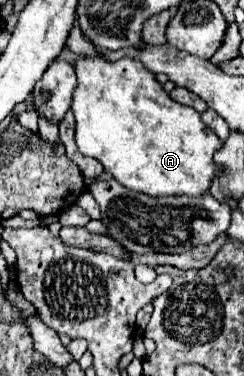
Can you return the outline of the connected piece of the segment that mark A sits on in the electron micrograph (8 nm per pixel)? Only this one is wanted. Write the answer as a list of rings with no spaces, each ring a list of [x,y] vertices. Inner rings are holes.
[[[100,56],[96,58],[78,58],[76,62],[76,74],[78,74],[78,86],[74,90],[74,102],[72,102],[72,110],[74,110],[74,116],[76,116],[76,144],[78,144],[78,150],[86,156],[92,156],[96,158],[102,166],[104,166],[104,172],[112,174],[112,178],[122,184],[124,188],[132,190],[132,192],[142,192],[142,194],[148,194],[148,196],[190,196],[190,198],[202,198],[204,194],[210,192],[210,186],[214,182],[214,176],[216,172],[222,172],[222,166],[220,164],[214,164],[214,152],[222,148],[222,140],[214,134],[212,128],[208,128],[202,120],[200,120],[200,114],[190,108],[190,106],[184,106],[184,104],[178,104],[174,102],[166,90],[162,88],[162,84],[154,78],[154,74],[150,70],[146,70],[146,66],[138,64],[138,60],[130,60],[130,58],[122,58],[118,60],[118,64],[110,64],[106,60],[102,60]]]

